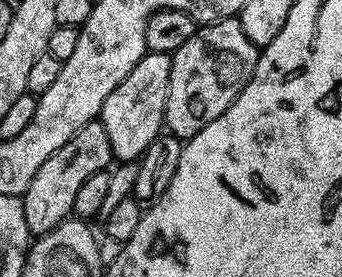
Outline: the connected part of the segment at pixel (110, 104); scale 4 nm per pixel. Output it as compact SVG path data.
M152 51L146 53L136 63L136 67L129 72L120 84L104 99L101 112L101 122L105 133L109 133L109 145L111 154L119 161L135 161L149 149L149 145L164 130L163 114L165 113L165 101L169 93L169 73L171 72L171 55Z

